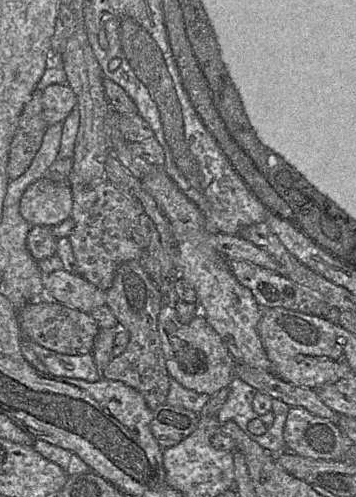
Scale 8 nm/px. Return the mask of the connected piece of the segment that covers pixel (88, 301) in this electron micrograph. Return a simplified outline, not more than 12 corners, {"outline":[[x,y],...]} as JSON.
{"outline":[[64,269],[43,275],[45,295],[90,314],[106,293]]}

